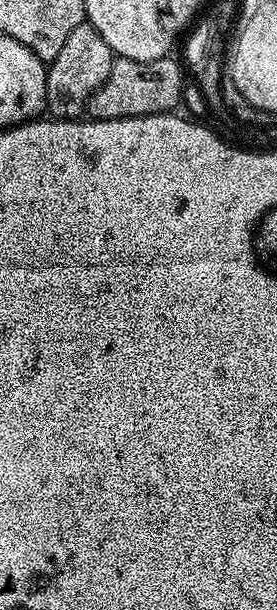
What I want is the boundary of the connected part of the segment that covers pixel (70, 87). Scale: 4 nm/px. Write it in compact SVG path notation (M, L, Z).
M81 23L63 41L63 49L59 57L48 64L45 76L47 77L47 97L45 105L48 114L54 119L75 119L86 110L90 97L103 85L107 73L111 73L111 65L115 56L107 41L90 25Z

